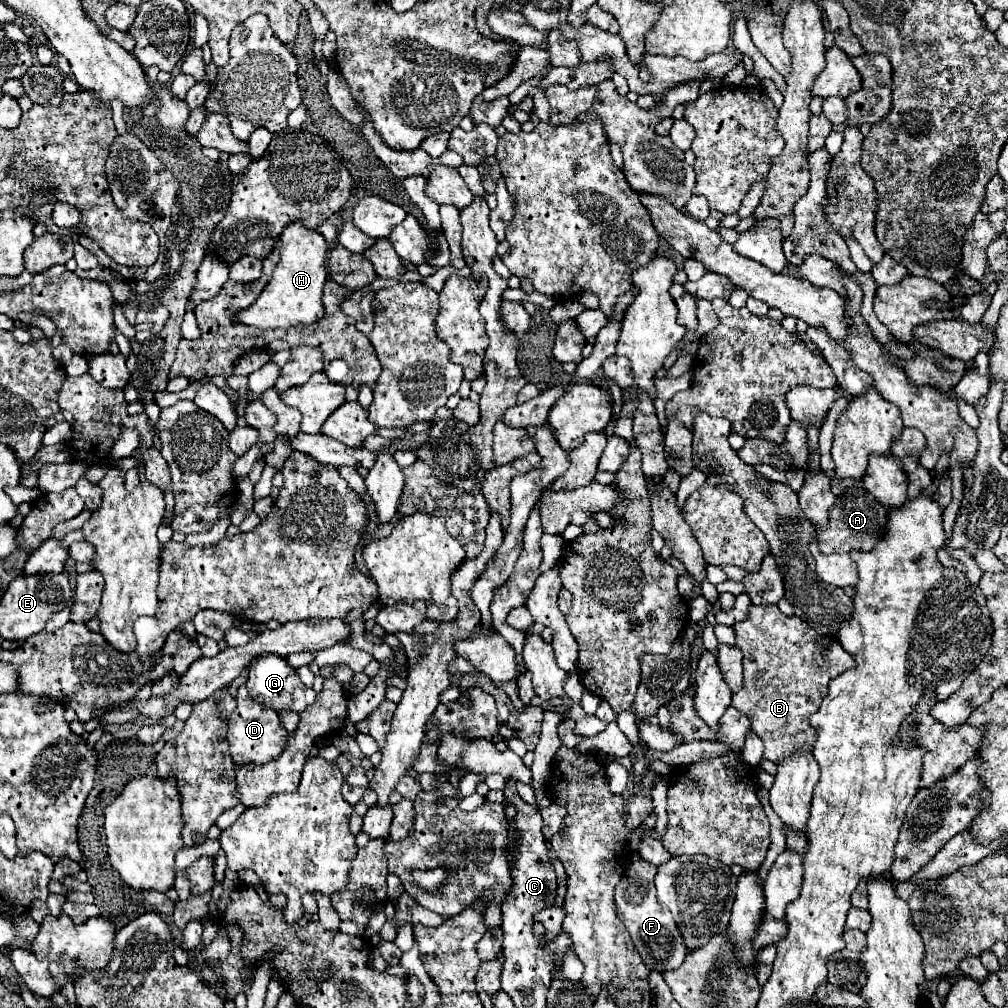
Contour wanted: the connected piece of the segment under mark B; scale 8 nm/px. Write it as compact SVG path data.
M751 606L749 614L743 622L733 626L735 630L735 642L743 650L743 666L745 666L745 678L743 688L733 694L731 706L735 706L739 712L743 712L753 726L753 732L763 740L765 752L763 756L771 762L781 762L793 752L807 752L811 750L813 742L807 742L807 718L817 712L821 698L825 696L825 686L839 676L841 672L855 668L855 658L841 646L841 642L835 636L823 636L817 634L809 624L805 624L797 616L785 616L779 612L777 606Z

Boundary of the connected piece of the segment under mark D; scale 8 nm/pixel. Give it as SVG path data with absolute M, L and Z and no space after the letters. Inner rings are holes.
M243 684L237 694L237 708L229 718L229 732L227 732L227 742L231 746L231 758L235 764L265 764L273 758L279 756L281 748L285 746L285 736L287 730L281 726L279 716L275 712L259 702L253 702L253 698L247 692L247 686Z

